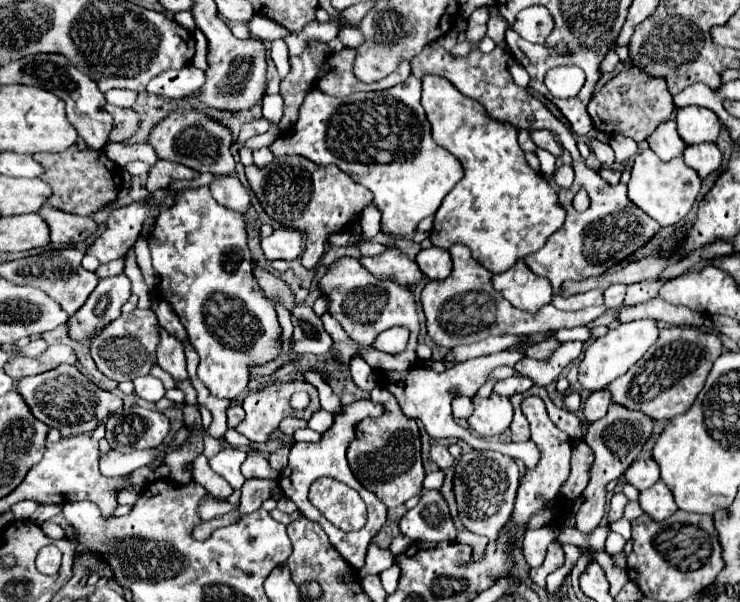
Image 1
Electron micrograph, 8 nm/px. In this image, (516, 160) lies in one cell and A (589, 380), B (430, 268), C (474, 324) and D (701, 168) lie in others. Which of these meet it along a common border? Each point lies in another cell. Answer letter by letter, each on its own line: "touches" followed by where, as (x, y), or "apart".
A: apart
B: touches (441, 247)
C: touches (472, 255)
D: apart

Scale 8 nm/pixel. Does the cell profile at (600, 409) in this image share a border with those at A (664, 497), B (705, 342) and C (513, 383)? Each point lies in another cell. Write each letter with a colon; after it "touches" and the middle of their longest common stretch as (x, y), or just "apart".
A: apart
B: touches (611, 394)
C: apart

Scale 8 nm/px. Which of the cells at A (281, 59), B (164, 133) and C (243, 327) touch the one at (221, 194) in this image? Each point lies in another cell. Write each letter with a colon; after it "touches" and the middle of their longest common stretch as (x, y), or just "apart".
A: apart
B: touches (223, 175)
C: touches (223, 205)

